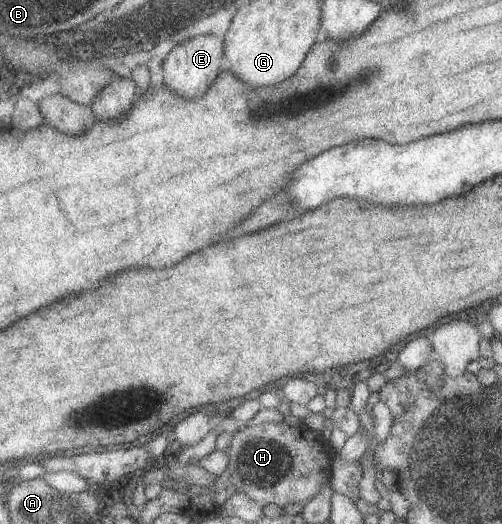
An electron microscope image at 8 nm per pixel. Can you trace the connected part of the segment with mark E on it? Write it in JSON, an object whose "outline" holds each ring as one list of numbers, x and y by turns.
{"outline":[[216,34,189,38,184,44,176,43,164,61,164,79,166,84,184,98,202,98,210,92,216,80,227,67,227,47,225,38]]}

